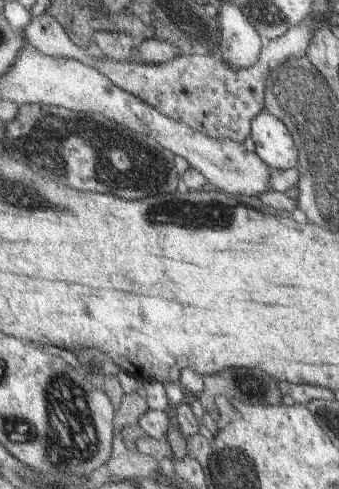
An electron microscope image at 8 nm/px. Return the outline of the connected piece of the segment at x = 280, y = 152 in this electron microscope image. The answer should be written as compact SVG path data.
M262 108L250 121L249 136L254 143L254 153L270 171L295 170L297 150L281 120Z

